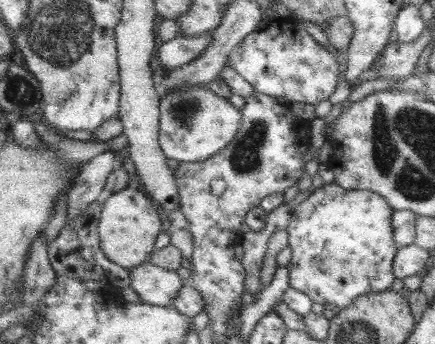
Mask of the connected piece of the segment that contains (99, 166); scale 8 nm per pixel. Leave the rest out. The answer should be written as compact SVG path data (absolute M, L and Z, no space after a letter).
M108 150L107 152L93 158L87 164L84 164L81 173L79 173L79 178L75 179L75 188L69 191L70 221L79 219L79 215L83 215L83 212L102 196L102 193L106 190L107 184L109 183L113 168L118 166L119 162L122 161L122 157L117 161L116 155L117 153L115 153L115 151Z

